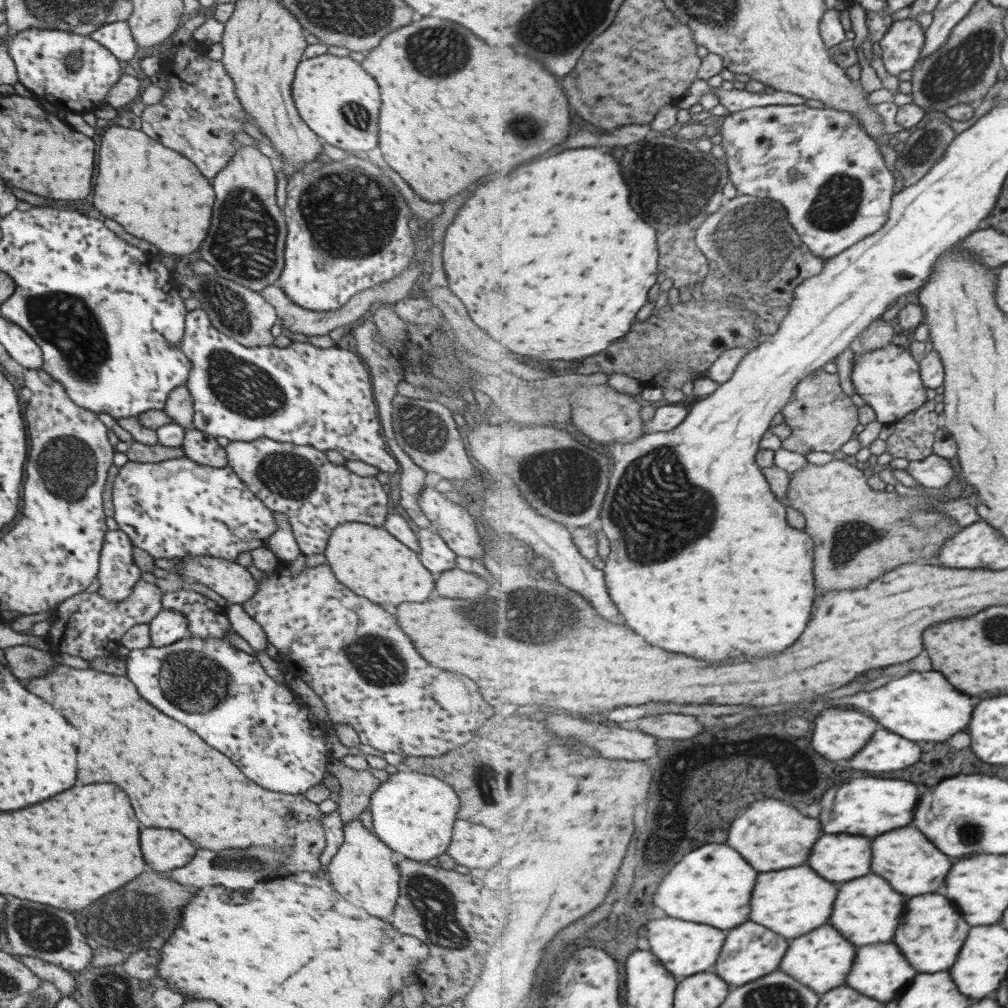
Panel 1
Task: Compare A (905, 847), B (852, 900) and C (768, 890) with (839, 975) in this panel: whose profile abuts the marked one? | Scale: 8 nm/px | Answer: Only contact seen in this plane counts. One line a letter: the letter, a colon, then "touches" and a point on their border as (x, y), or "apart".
A: apart
B: touches (843, 934)
C: touches (810, 932)

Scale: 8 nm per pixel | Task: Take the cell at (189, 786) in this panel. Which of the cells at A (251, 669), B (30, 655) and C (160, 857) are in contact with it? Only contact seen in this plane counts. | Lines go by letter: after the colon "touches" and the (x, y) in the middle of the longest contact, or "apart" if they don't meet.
A: touches (206, 742)
B: touches (41, 675)
C: touches (172, 829)

